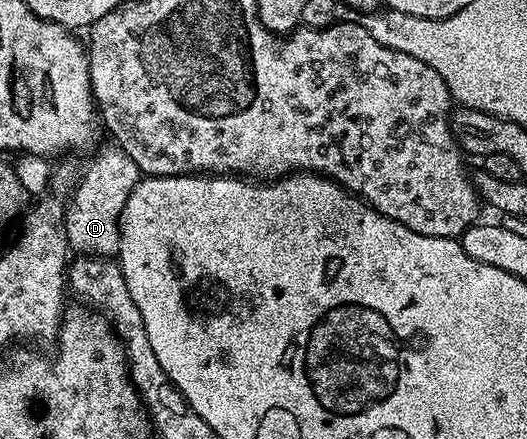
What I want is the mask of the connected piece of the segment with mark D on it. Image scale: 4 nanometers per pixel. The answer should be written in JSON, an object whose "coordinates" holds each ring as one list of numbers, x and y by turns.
{"coordinates":[[107,143,102,146,87,171,79,178,63,212,63,232,67,246,86,257,108,259,119,249,119,225,128,197,140,182,142,174,132,157,121,146]]}

